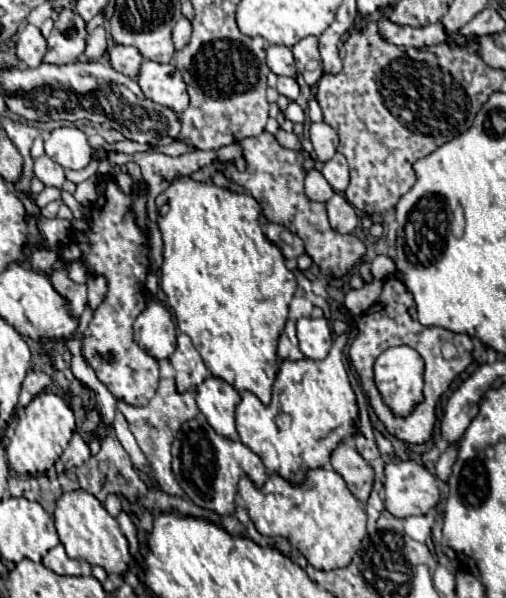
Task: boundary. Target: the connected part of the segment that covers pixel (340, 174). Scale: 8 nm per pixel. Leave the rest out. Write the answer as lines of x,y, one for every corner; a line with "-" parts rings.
339,152
327,160
321,168
321,174
325,176
325,180
333,186
335,192
343,192
349,184
349,168
347,168
347,160
345,156
341,156

